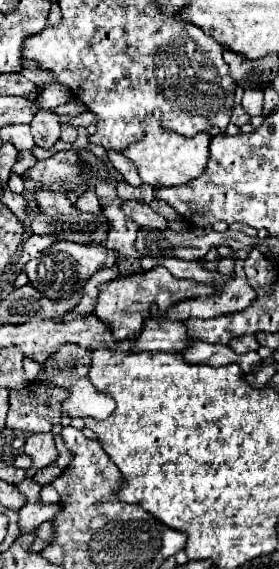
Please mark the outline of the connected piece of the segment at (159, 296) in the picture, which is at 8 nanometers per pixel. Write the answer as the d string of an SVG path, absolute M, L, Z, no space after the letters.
M154 268L150 272L142 272L142 274L134 274L134 276L124 276L124 278L116 278L112 282L106 282L100 286L100 296L98 296L98 304L94 308L94 314L108 322L114 336L118 340L126 340L128 334L130 338L140 334L142 322L148 316L150 304L158 304L160 312L164 312L172 302L176 300L184 300L184 298L196 298L196 296L208 296L214 294L214 288L208 284L200 284L194 280L178 280L174 278L166 268Z

